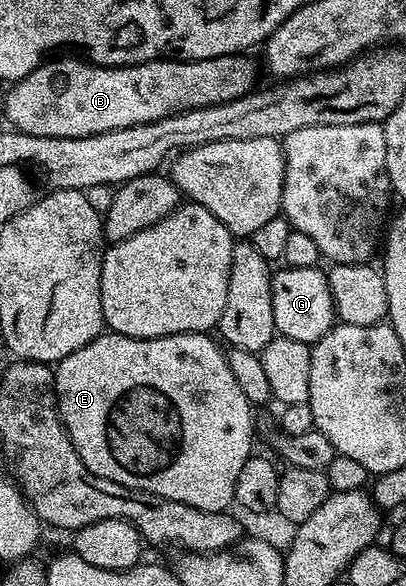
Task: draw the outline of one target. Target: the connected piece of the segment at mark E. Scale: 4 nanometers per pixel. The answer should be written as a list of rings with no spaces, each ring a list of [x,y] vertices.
[[[102,332],[90,344],[78,348],[78,352],[70,352],[61,362],[55,363],[56,376],[56,409],[60,412],[60,423],[66,428],[82,464],[94,476],[102,476],[106,480],[114,480],[126,488],[138,488],[146,492],[154,492],[158,496],[166,496],[170,500],[178,500],[190,504],[194,508],[202,508],[206,512],[227,511],[232,501],[236,500],[238,472],[242,472],[242,464],[253,457],[252,450],[252,413],[254,407],[249,402],[242,384],[230,372],[228,355],[215,337],[203,334],[171,334],[165,338],[127,338],[121,334]]]

